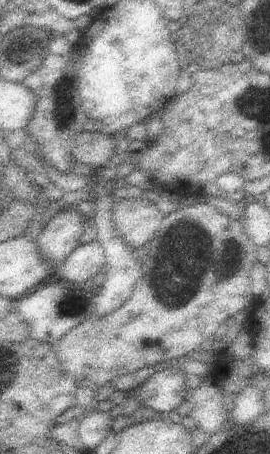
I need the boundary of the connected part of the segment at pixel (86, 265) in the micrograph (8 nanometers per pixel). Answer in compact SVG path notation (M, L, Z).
M96 239L76 247L57 274L72 283L85 283L88 279L93 280L105 268L106 262L105 249Z

